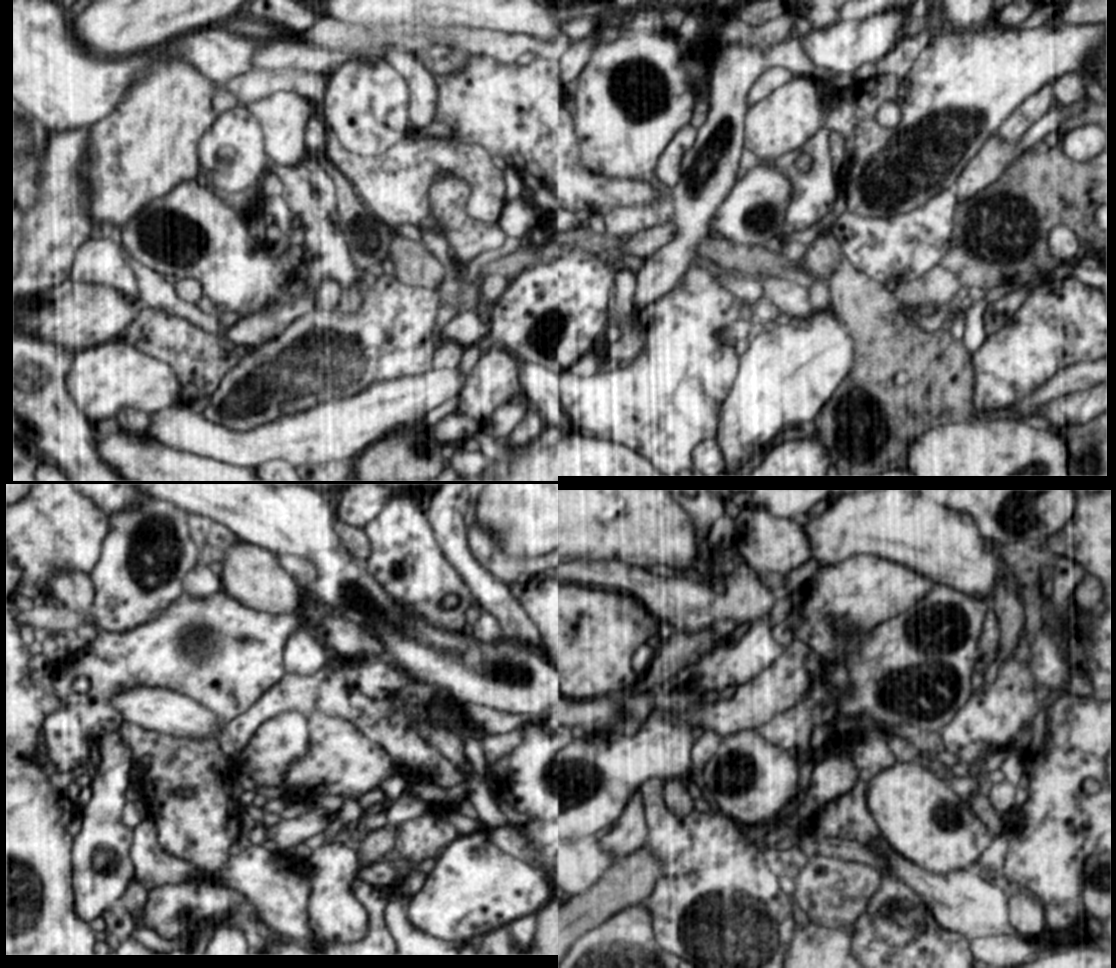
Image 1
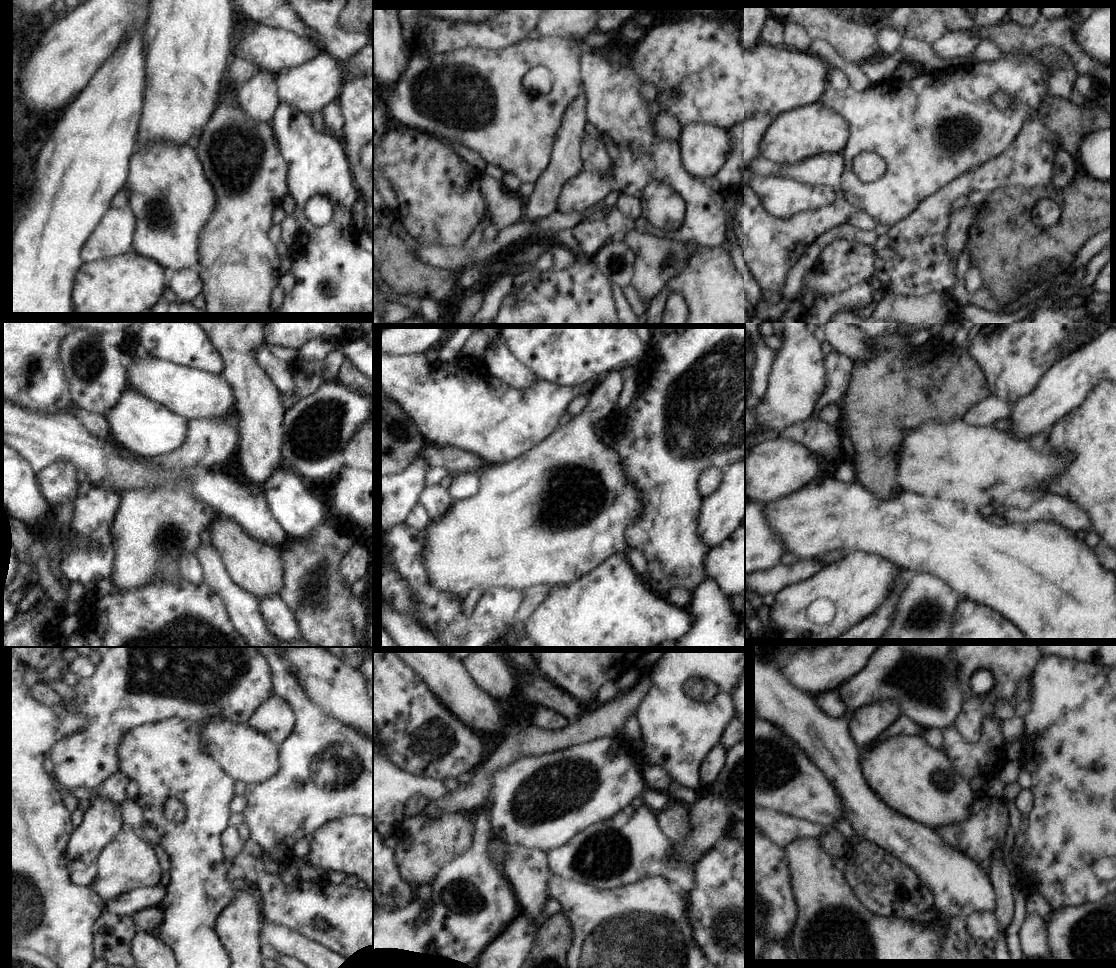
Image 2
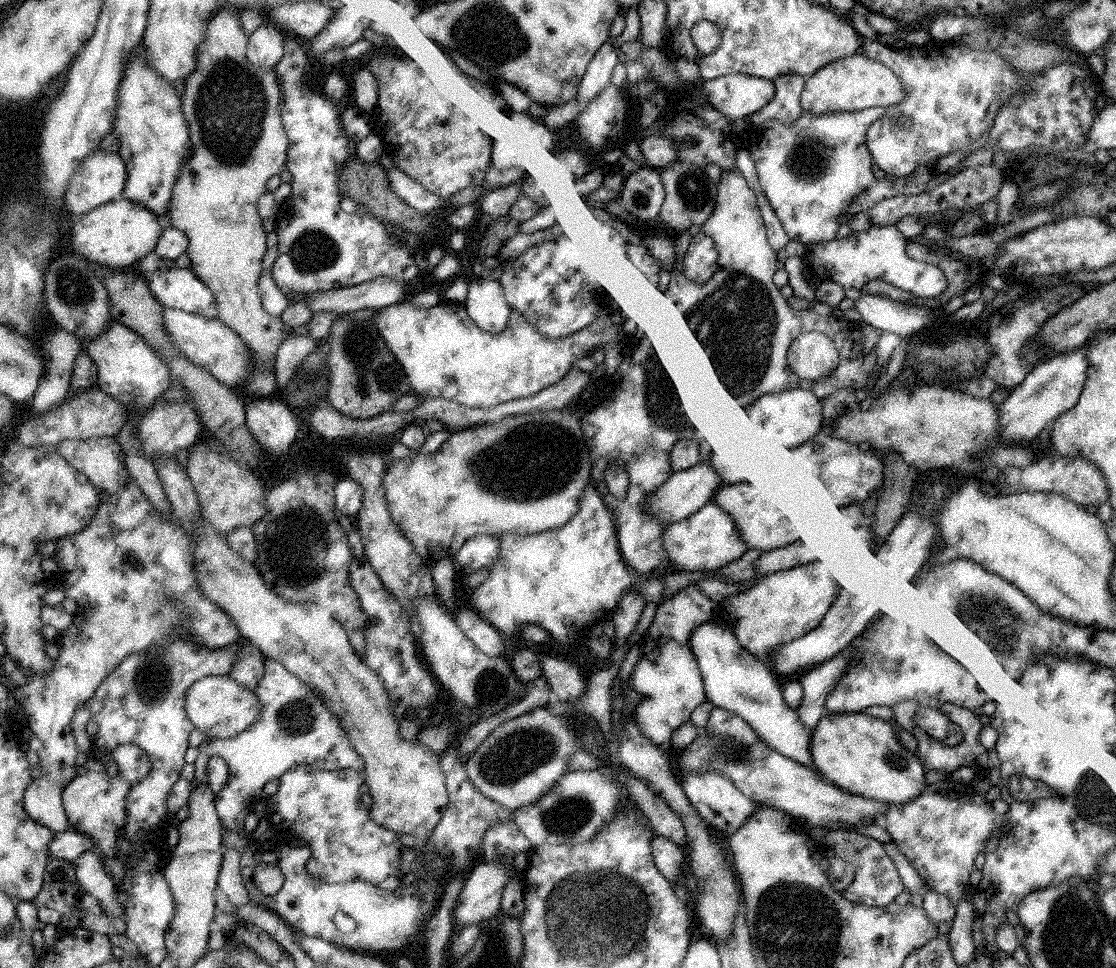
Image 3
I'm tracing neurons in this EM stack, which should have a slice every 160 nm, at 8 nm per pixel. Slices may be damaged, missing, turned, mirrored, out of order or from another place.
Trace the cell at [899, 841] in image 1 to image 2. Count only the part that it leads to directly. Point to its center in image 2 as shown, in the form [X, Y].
[913, 777]

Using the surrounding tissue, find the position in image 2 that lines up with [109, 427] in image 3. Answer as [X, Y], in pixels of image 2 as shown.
[122, 484]

